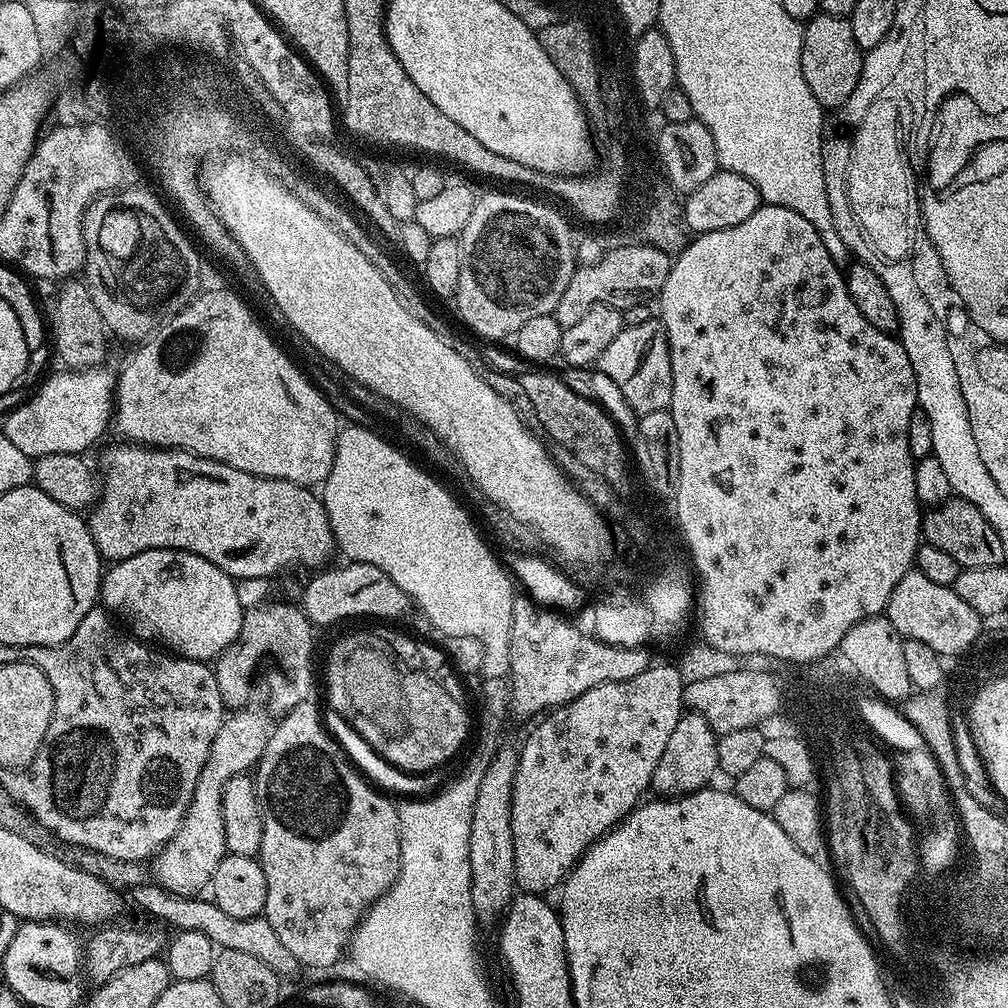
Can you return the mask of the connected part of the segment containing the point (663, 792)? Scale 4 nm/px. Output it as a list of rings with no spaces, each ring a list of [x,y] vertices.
[[[691,710],[685,711],[678,726],[674,726],[674,734],[670,734],[670,742],[666,742],[666,750],[662,750],[662,758],[658,758],[651,791],[664,798],[675,798],[709,787],[713,783],[712,775],[718,772],[717,739],[717,732],[712,729],[710,722],[706,722],[706,718]]]

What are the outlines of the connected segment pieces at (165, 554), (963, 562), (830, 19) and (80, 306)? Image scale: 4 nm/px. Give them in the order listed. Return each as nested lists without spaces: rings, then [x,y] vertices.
[[[155,548],[115,561],[109,568],[100,582],[99,603],[123,621],[136,639],[157,640],[187,660],[212,662],[238,638],[244,607],[238,602],[236,581],[206,558],[173,548]]]
[[[959,498],[947,500],[945,504],[937,504],[922,516],[922,540],[930,546],[938,546],[938,550],[950,554],[954,562],[962,568],[989,568],[1005,563],[1002,554],[1002,538],[998,538],[998,530],[982,518],[982,510],[970,502]]]
[[[817,14],[804,24],[802,78],[806,78],[806,86],[810,86],[810,94],[818,98],[821,108],[839,110],[848,101],[854,86],[858,86],[863,65],[864,52],[854,42],[854,30],[850,30],[847,18]]]
[[[69,278],[59,285],[56,301],[52,304],[52,320],[50,316],[50,340],[56,343],[56,352],[65,369],[83,370],[99,368],[105,363],[104,355],[108,352],[109,333],[104,326],[102,314],[98,314],[98,306],[94,306],[94,298],[90,298],[90,290],[83,279]]]

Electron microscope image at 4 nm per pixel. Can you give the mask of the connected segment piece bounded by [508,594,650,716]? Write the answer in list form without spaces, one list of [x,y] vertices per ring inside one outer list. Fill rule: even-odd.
[[[520,594],[512,601],[512,621],[510,622],[510,666],[508,667],[510,673],[510,708],[513,713],[517,712],[520,716],[532,716],[535,712],[539,714],[547,713],[549,710],[555,710],[562,704],[568,704],[574,698],[578,698],[582,694],[586,694],[586,690],[594,690],[594,686],[602,686],[610,682],[626,682],[630,678],[638,678],[638,674],[642,674],[650,666],[650,660],[646,654],[647,651],[641,648],[620,648],[618,645],[610,645],[605,643],[603,639],[597,638],[595,640],[592,636],[587,636],[580,628],[575,628],[567,615],[561,614],[559,611],[553,610],[549,607],[543,607],[537,604],[531,596],[527,594]]]

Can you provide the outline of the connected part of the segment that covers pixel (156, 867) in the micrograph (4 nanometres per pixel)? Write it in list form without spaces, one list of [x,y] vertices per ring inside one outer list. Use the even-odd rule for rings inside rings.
[[[252,706],[233,711],[231,714],[225,715],[218,734],[214,734],[214,746],[210,746],[206,766],[202,768],[198,786],[194,788],[194,798],[182,818],[182,826],[176,831],[172,841],[156,853],[151,861],[152,868],[150,864],[151,875],[152,872],[156,875],[155,883],[163,887],[165,891],[179,897],[195,897],[197,894],[203,893],[200,892],[203,888],[205,891],[211,885],[214,870],[218,870],[218,862],[222,862],[222,858],[228,852],[226,830],[222,826],[222,790],[226,790],[226,782],[230,782],[230,778],[251,773],[259,764],[268,745],[270,723],[268,724],[267,718],[269,719],[269,717],[263,711],[261,712]]]

